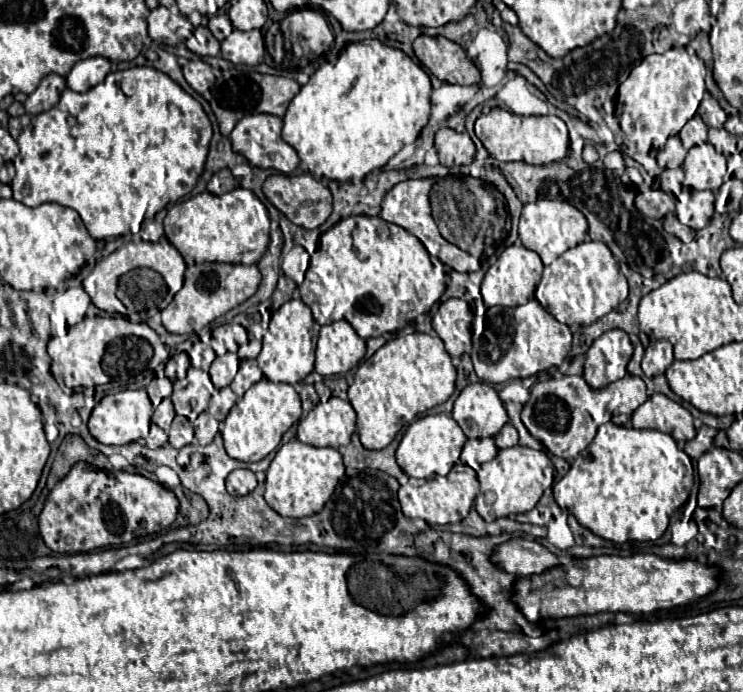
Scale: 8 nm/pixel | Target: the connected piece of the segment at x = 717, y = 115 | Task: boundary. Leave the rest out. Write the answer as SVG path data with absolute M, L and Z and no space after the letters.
M709 92L705 93L697 114L705 121L707 127L723 127L725 119L727 119L725 111L721 109L721 105L711 97Z

